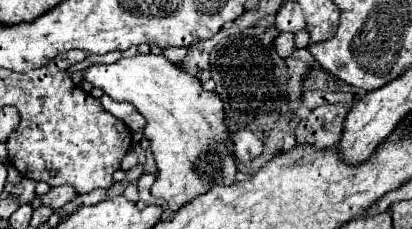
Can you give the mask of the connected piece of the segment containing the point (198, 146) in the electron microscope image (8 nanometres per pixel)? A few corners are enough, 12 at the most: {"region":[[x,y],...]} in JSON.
{"region":[[163,55],[85,79],[147,119],[169,211],[235,183],[223,101]]}

